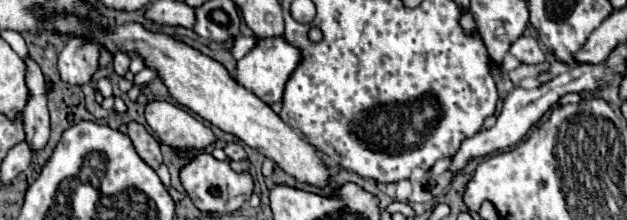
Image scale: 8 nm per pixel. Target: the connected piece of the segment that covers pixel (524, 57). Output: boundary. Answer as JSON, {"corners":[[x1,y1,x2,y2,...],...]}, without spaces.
{"corners":[[520,36,512,44,510,54,514,54,516,60,522,62,522,64,540,64,540,62,544,62,544,54,538,46,538,40,534,40,530,36]]}

